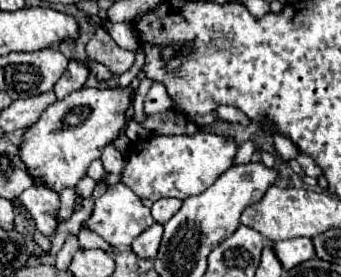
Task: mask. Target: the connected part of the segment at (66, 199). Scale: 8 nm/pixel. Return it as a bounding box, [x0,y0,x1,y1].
[58,188,76,224]

